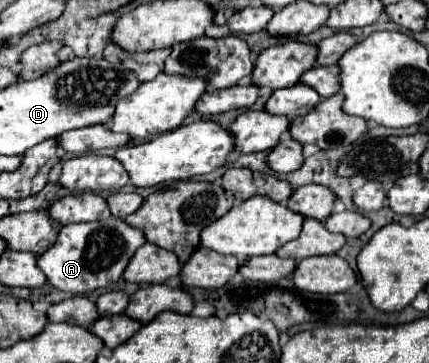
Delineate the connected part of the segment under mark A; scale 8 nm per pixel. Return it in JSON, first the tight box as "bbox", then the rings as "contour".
{"bbox":[36,216,144,294],"contour":[[[114,216],[88,224],[68,224],[60,230],[54,246],[36,258],[36,266],[56,290],[84,294],[114,284],[122,276],[132,252],[144,242],[142,232],[128,228],[124,220]]]}

